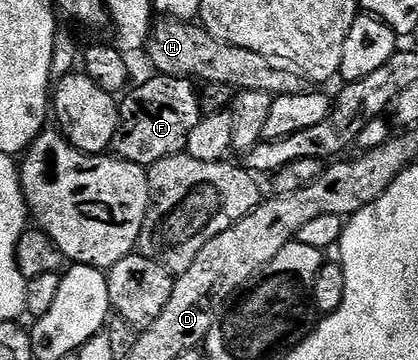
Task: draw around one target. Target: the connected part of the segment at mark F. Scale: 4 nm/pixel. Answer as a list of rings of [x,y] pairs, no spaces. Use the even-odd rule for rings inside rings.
[[[152,75],[137,89],[129,88],[123,94],[119,107],[120,122],[112,140],[111,152],[124,161],[145,167],[185,152],[190,131],[198,127],[202,116],[197,86],[186,77]]]

